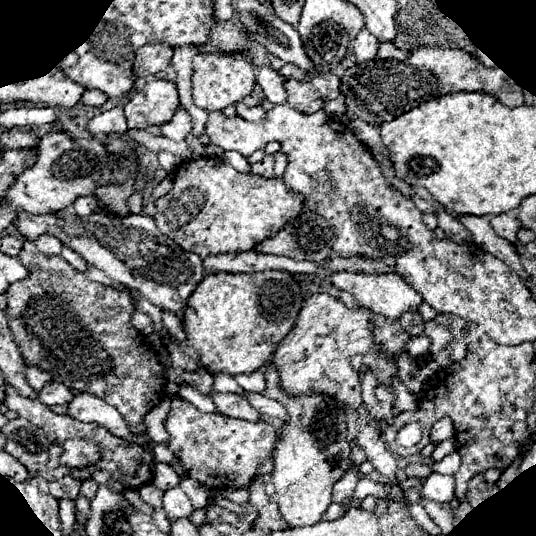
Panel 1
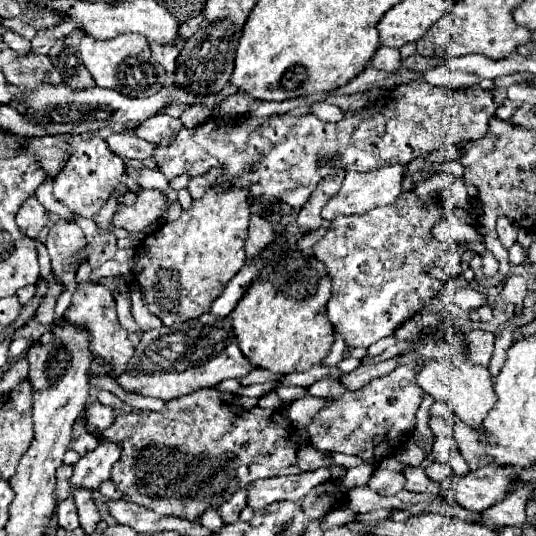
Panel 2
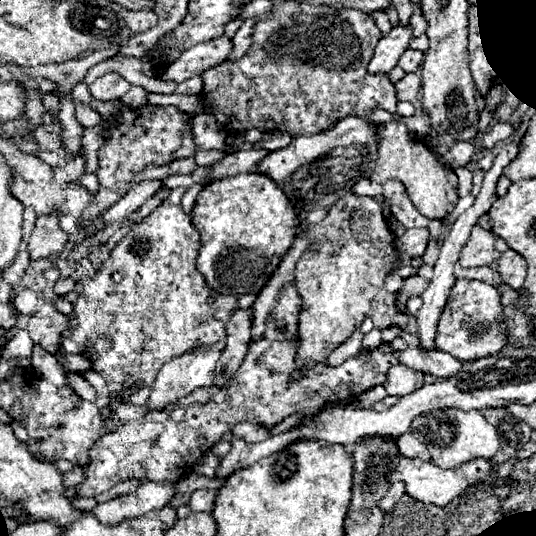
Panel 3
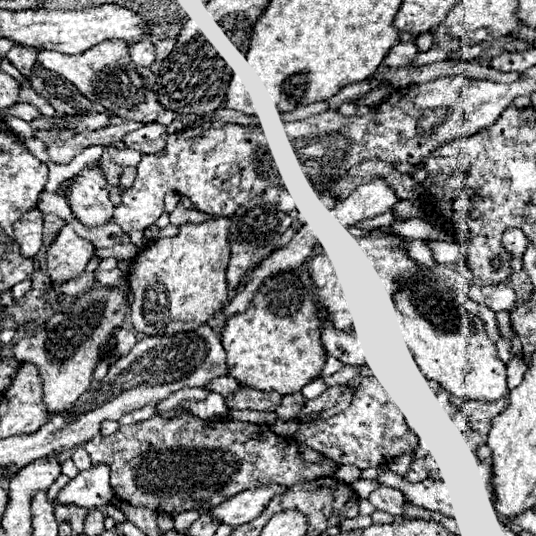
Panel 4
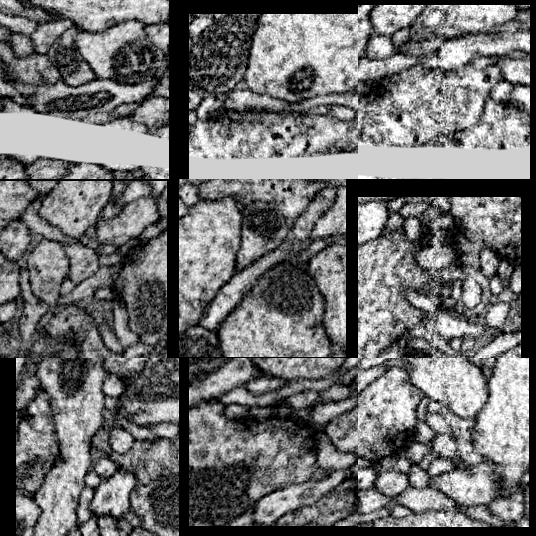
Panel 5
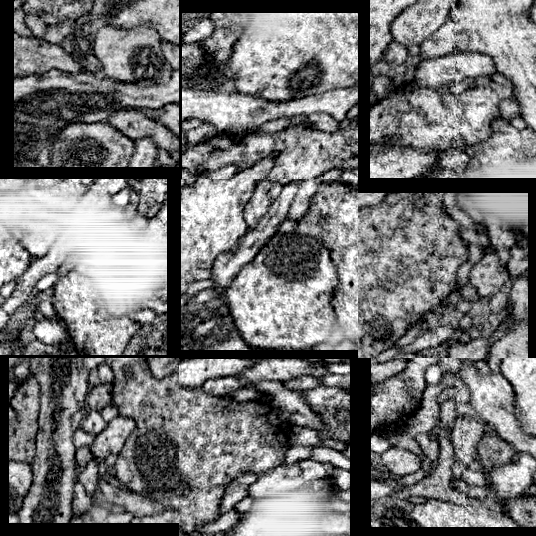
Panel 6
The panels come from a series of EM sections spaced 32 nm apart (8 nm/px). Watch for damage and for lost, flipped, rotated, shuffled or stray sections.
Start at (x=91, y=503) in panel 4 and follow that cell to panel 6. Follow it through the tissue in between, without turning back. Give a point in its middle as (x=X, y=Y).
(x=113, y=441)

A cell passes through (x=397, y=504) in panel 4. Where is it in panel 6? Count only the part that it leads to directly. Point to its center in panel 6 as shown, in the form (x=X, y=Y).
(x=399, y=462)

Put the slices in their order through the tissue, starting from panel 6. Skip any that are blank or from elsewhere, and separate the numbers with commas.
6, 3, 2, 5, 1, 4

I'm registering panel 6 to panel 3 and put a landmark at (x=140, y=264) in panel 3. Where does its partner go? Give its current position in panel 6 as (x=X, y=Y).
(x=383, y=310)

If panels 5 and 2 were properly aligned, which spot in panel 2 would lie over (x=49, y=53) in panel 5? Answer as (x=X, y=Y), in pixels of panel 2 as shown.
(x=50, y=57)

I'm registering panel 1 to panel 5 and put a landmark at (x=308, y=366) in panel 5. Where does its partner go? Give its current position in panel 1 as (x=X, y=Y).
(x=212, y=347)

